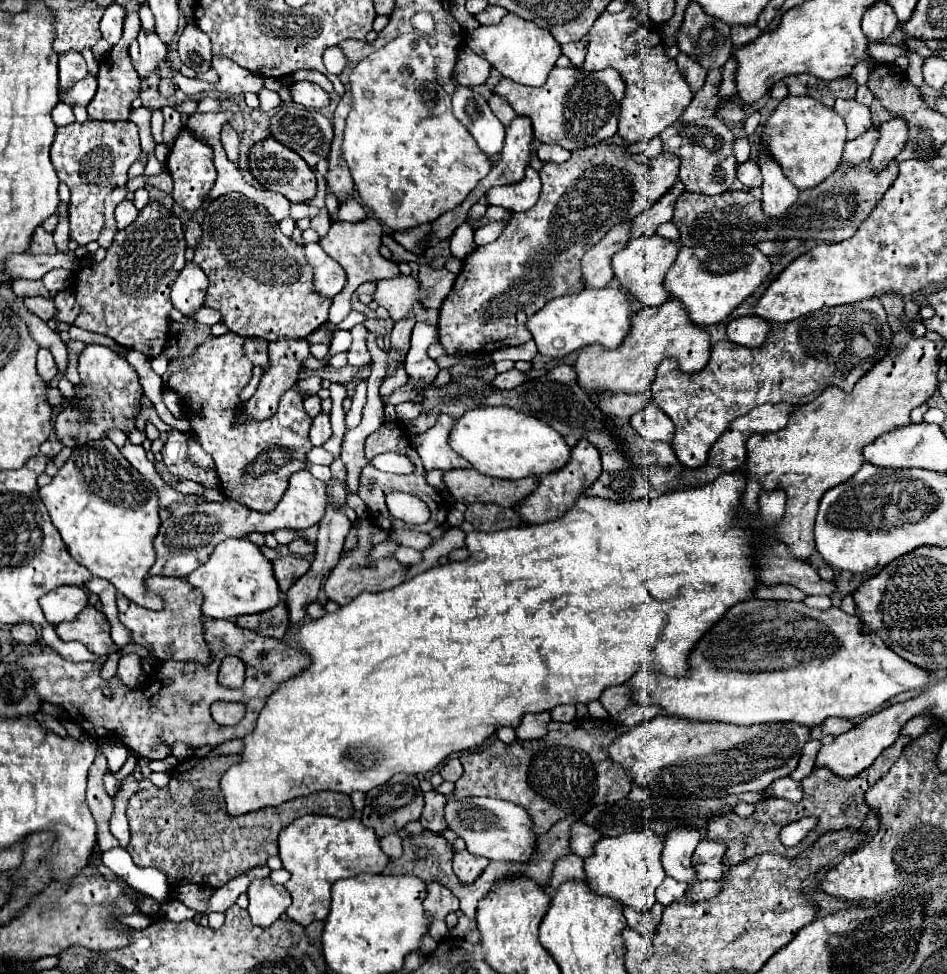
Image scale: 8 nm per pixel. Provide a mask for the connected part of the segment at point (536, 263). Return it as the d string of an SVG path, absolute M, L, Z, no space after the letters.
M599 142L571 152L571 158L563 164L541 162L543 190L537 204L527 212L515 212L503 234L485 246L475 248L461 268L451 294L445 298L439 310L439 340L447 354L455 350L465 352L493 352L507 346L519 346L531 340L531 332L525 328L529 316L541 310L549 300L565 294L577 294L583 290L579 260L593 244L597 244L613 226L631 222L647 208L651 208L661 196L665 196L677 184L679 158L669 152L661 152L655 158L643 154L629 154L623 144Z

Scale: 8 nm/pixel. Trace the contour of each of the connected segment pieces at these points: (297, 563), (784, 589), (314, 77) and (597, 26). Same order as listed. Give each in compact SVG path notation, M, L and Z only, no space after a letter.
M279 556L271 564L273 564L275 580L277 580L281 592L287 592L291 588L293 580L301 578L311 566L311 562L301 556Z
M757 584L753 594L755 598L769 598L769 600L803 600L805 598L805 594L795 586L783 586L783 584L775 584L775 586Z
M299 70L299 72L291 74L289 80L291 80L291 82L297 82L297 80L309 80L309 82L315 82L317 86L321 86L325 92L333 92L331 82L329 82L321 72L317 72L317 70Z
M627 2L625 10L617 14L603 12L589 30L587 58L581 66L581 70L587 72L607 66L619 70L621 78L625 80L619 134L629 144L655 138L659 132L663 132L663 128L673 124L693 100L693 92L687 86L687 80L679 74L677 62L665 54L663 44L647 46L649 38L661 38L655 30L655 24L651 22L653 20L649 14L645 10L637 10L633 2Z

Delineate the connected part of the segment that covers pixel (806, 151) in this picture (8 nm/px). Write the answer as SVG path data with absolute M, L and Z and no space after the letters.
M787 96L767 120L763 140L767 142L771 156L775 156L783 168L783 174L799 190L805 190L817 186L837 170L845 146L845 132L845 122L833 108L827 108L819 100L807 96Z

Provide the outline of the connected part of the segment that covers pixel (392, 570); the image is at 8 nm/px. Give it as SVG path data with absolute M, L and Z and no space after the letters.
M359 520L355 522L355 530L357 530L357 546L345 554L341 554L341 560L337 562L337 566L329 572L327 576L327 582L323 584L325 588L325 594L329 600L337 602L339 606L345 606L349 604L359 592L367 590L367 592L379 592L379 590L387 590L387 588L393 588L397 584L401 584L407 576L407 570L409 566L407 564L401 564L397 558L389 556L389 558L379 558L379 560L373 560L373 562L367 562L371 560L371 550L373 550L373 542L371 542L371 534L373 530L377 530L377 526L371 522L371 520Z

